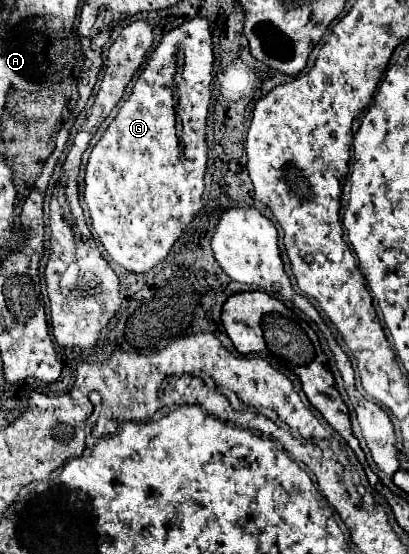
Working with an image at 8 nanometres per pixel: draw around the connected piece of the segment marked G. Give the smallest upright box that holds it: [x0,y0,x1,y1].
[85,17,213,274]

